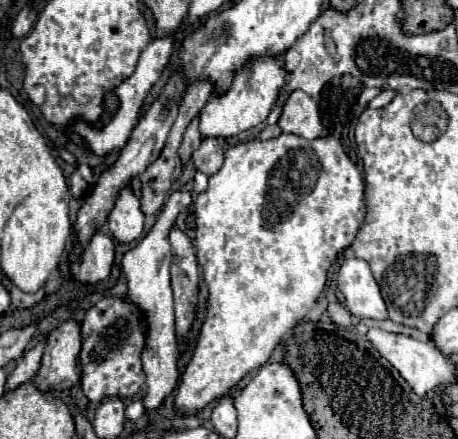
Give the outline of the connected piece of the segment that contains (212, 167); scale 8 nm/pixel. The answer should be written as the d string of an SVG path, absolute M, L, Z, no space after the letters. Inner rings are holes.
M206 137L202 141L202 145L192 153L192 161L194 161L196 169L202 171L204 175L216 173L224 161L222 143L216 137Z

